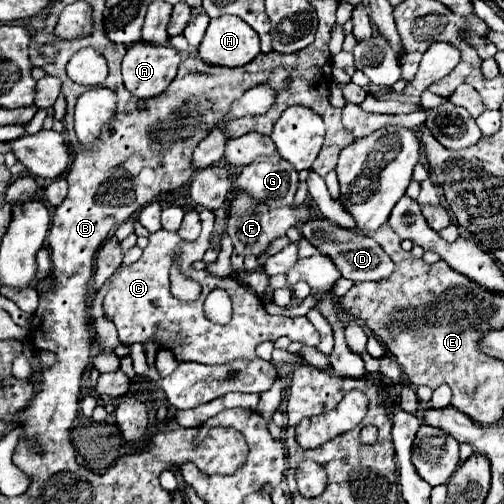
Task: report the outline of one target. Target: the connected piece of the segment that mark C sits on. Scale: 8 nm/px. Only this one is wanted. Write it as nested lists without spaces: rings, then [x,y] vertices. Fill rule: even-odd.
[[[201,212],[203,230],[197,240],[185,242],[177,236],[177,232],[169,232],[165,228],[149,234],[149,244],[143,250],[143,256],[121,270],[121,274],[113,280],[111,290],[105,294],[103,312],[117,326],[121,344],[145,342],[149,338],[159,344],[167,344],[167,348],[175,350],[177,360],[191,360],[199,364],[227,364],[233,360],[255,360],[255,348],[263,340],[277,340],[279,336],[289,336],[293,342],[303,342],[305,346],[319,344],[319,332],[309,322],[307,316],[271,316],[265,312],[263,302],[257,296],[251,296],[237,280],[233,278],[213,278],[205,270],[191,270],[193,262],[203,258],[203,252],[209,246],[209,234],[213,230],[213,212]],[[169,256],[171,262],[181,266],[181,272],[201,284],[201,296],[195,302],[177,300],[169,292]],[[159,272],[159,274],[157,274]],[[213,288],[223,288],[231,296],[233,302],[233,318],[227,326],[213,324],[203,314],[203,300]],[[163,328],[163,330],[159,330]]]

